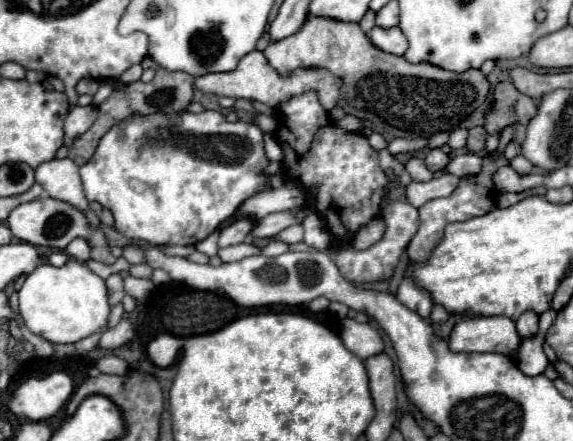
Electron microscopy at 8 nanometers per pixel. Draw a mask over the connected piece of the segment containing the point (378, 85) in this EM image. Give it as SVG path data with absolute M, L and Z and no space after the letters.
M307 17L305 25L295 35L269 43L263 53L269 65L283 77L291 75L293 69L327 69L329 73L341 79L343 83L341 93L347 99L349 107L369 111L377 115L381 121L389 123L391 127L411 133L411 137L427 137L439 131L447 131L447 133L455 131L475 111L475 107L481 107L481 103L487 99L489 89L491 89L487 77L479 69L453 73L453 71L445 71L429 63L413 65L413 63L407 63L403 57L389 55L375 49L357 23L343 23L343 21L323 19L323 17Z

